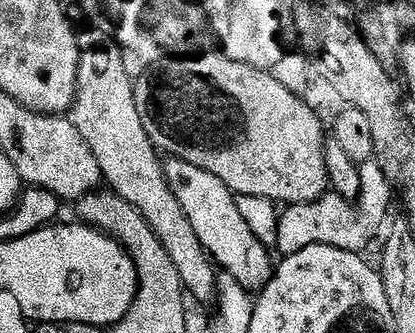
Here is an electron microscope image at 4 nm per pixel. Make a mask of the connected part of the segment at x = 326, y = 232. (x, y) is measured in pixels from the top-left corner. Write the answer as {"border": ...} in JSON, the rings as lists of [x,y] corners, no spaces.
{"border":[[[371,161],[361,164],[360,170],[362,188],[356,200],[358,208],[354,208],[355,204],[351,200],[327,193],[314,203],[297,203],[287,206],[281,212],[276,240],[279,256],[295,255],[309,247],[335,247],[355,253],[365,252],[364,249],[373,241],[378,226],[382,222],[385,224],[391,218],[390,202],[393,199],[395,202],[396,195],[384,169],[380,169],[378,162]]]}

